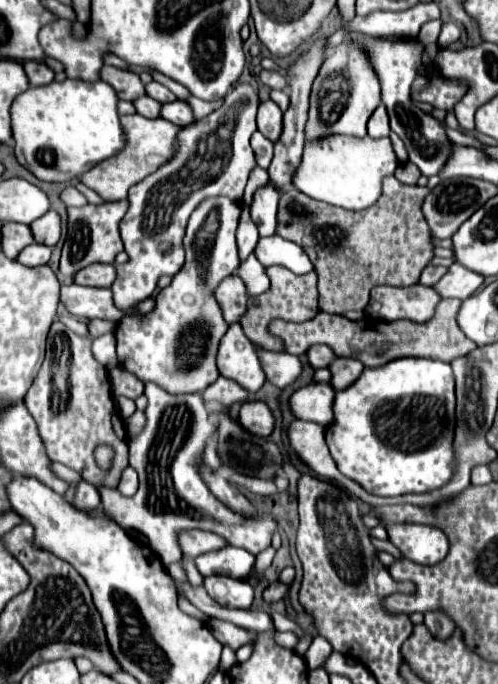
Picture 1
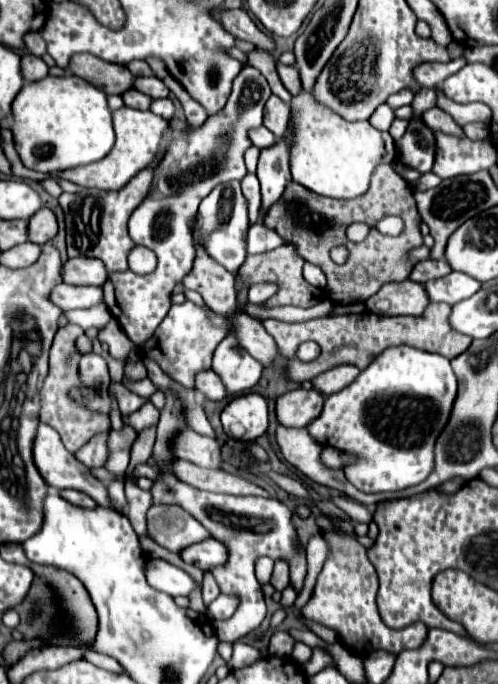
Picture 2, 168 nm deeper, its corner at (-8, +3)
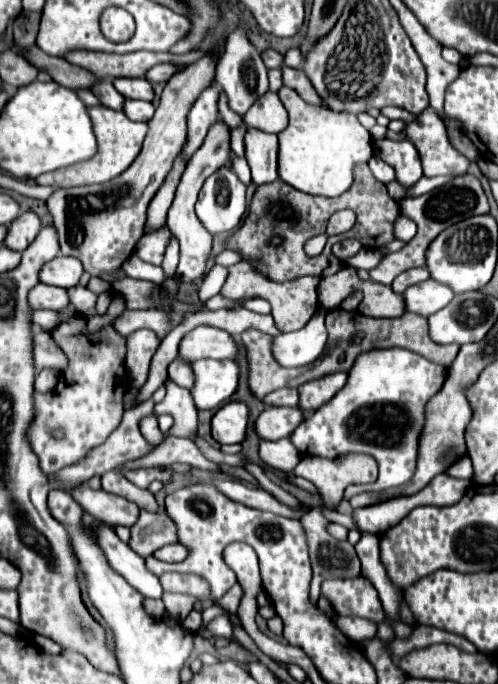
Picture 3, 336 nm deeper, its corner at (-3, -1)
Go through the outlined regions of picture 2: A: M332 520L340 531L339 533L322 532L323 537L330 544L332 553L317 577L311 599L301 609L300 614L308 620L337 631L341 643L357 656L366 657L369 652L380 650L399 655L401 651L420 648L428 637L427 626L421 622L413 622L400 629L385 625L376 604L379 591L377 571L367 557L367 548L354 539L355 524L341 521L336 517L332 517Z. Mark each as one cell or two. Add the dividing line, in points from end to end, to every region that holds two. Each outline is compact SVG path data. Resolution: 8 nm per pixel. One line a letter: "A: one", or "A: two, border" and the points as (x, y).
A: one

